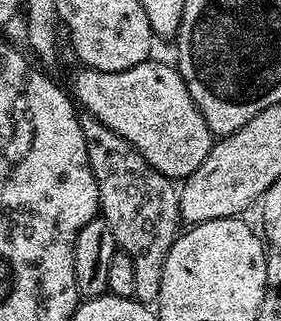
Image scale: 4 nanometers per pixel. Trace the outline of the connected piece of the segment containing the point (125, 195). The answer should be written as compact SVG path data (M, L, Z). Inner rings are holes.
M83 116L79 123L89 152L89 168L93 168L93 180L97 180L99 214L109 224L116 247L133 260L134 299L144 304L158 303L165 256L169 256L169 248L181 233L176 183L157 172L129 140L117 136L113 128L105 128L101 120Z

